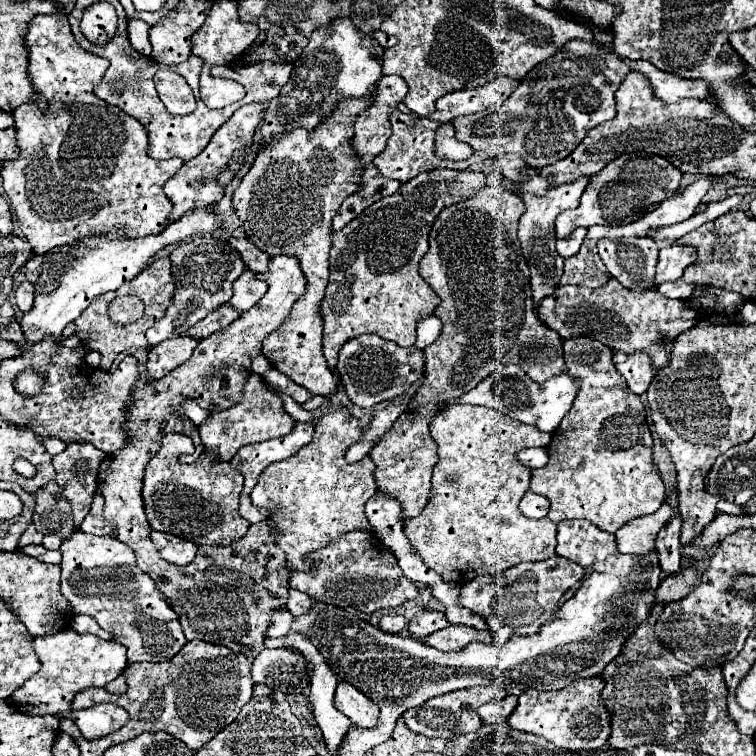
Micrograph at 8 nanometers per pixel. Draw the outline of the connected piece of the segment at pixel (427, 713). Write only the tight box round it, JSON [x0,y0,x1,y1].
[404,687,506,737]

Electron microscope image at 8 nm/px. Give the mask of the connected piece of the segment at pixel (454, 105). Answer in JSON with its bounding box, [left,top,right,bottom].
[430,77,520,123]

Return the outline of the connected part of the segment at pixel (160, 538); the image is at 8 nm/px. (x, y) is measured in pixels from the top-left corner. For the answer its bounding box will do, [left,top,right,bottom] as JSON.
[150,531,198,565]

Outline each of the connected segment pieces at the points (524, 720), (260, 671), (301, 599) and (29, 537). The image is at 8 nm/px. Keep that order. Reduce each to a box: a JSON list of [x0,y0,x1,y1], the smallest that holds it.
[[510,677,610,751],[252,649,308,695],[286,589,312,617],[20,523,42,547]]

